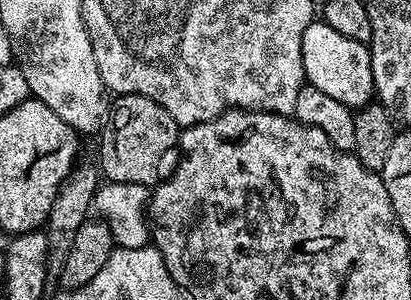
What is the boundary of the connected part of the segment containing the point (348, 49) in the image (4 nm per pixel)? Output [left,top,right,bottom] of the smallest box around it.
[301,20,375,108]

